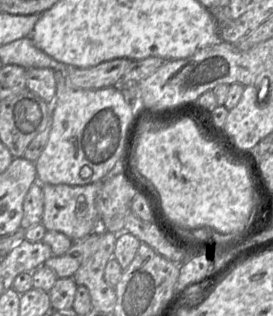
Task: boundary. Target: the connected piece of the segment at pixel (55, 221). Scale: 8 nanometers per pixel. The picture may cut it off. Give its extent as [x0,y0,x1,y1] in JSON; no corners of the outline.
[41,182,102,242]

